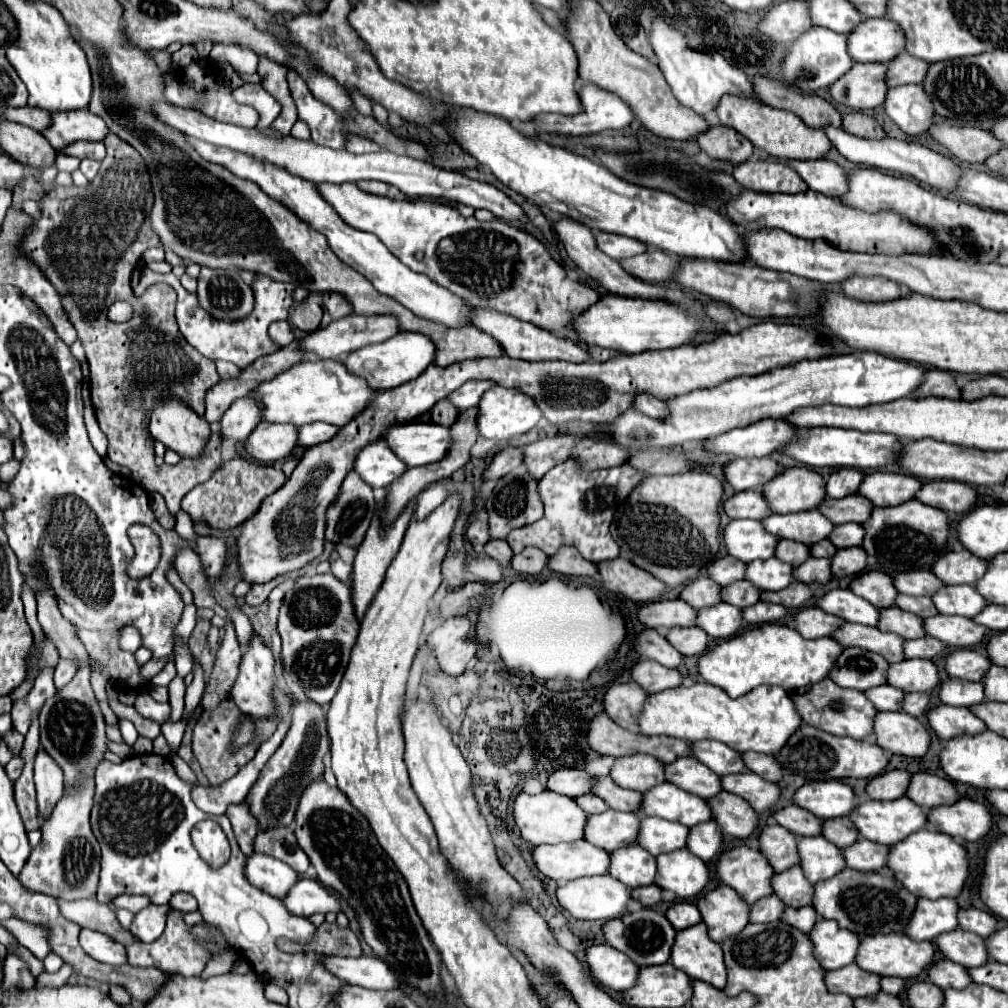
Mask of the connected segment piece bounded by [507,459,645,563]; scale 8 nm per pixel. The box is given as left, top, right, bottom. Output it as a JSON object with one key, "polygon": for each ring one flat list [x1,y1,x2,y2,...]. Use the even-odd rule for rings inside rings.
{"polygon":[[569,459,565,463,555,465,539,483,539,497,545,505,545,513,539,521,513,529,507,535,507,543,513,549,513,553,523,551,525,547,533,545,545,551,547,555,553,555,561,545,575,545,579,553,593,563,607,561,619,557,619,547,613,541,609,533,609,523,613,519,613,511,619,503,627,499,627,495,635,489,635,485,645,475,631,465,623,463,619,467,611,469,599,469,585,473,577,467,575,459]]}

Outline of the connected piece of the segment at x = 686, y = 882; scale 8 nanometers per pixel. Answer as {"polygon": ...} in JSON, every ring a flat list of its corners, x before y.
{"polygon":[[687,849,661,853,655,859,655,885,673,891,679,899,695,899,709,883,709,867]]}

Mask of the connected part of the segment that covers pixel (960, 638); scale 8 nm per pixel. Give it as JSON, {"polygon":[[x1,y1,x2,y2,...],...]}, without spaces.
{"polygon":[[935,615,923,619,925,635,943,641,947,647,973,647,981,643,985,627,973,623,967,617]]}

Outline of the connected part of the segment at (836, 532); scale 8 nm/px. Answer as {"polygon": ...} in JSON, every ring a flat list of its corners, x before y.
{"polygon":[[851,523,851,525,835,525,835,529,831,531,829,541,839,549,861,545,863,543,863,527,855,525,855,523]]}

